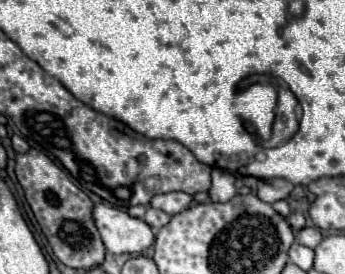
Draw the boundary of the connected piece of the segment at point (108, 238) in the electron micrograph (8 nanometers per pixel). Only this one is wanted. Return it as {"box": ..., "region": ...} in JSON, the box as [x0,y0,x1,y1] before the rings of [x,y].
{"box":[94,205,154,255],"region":[[[96,205],[94,221],[108,253],[142,255],[154,243],[152,227],[112,205]]]}

